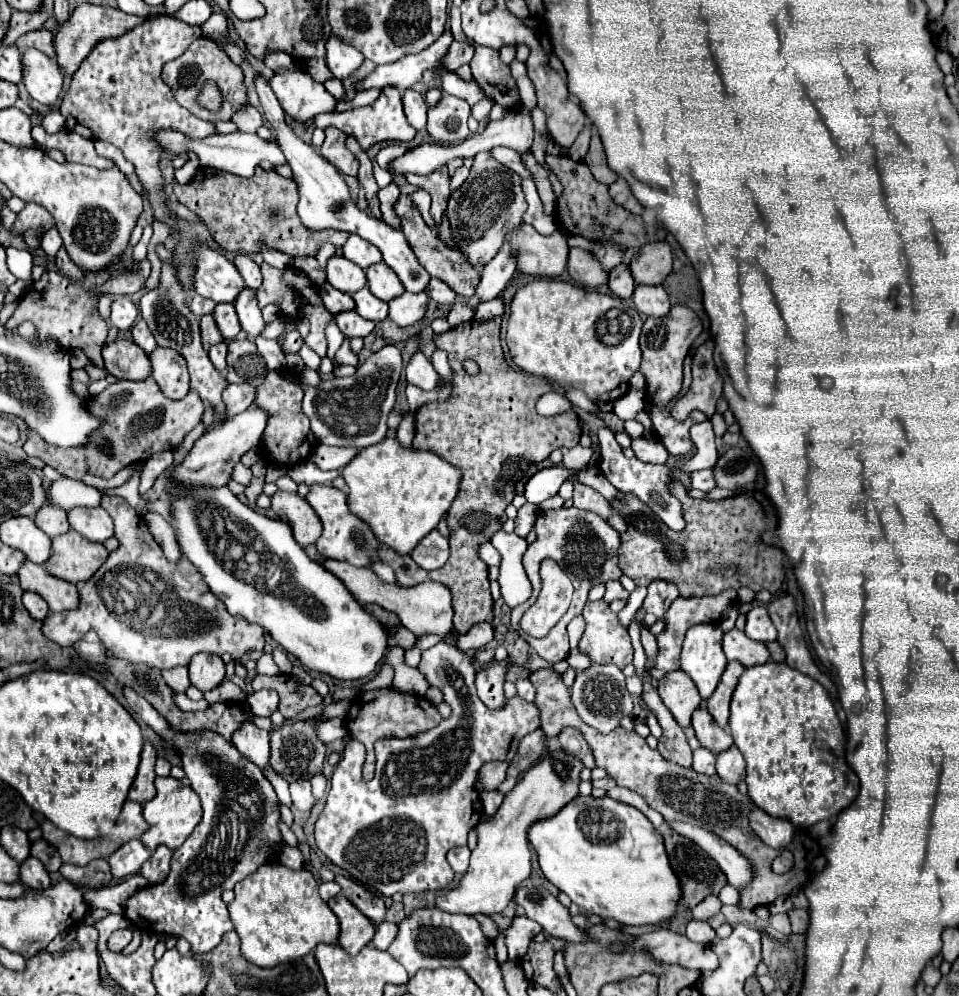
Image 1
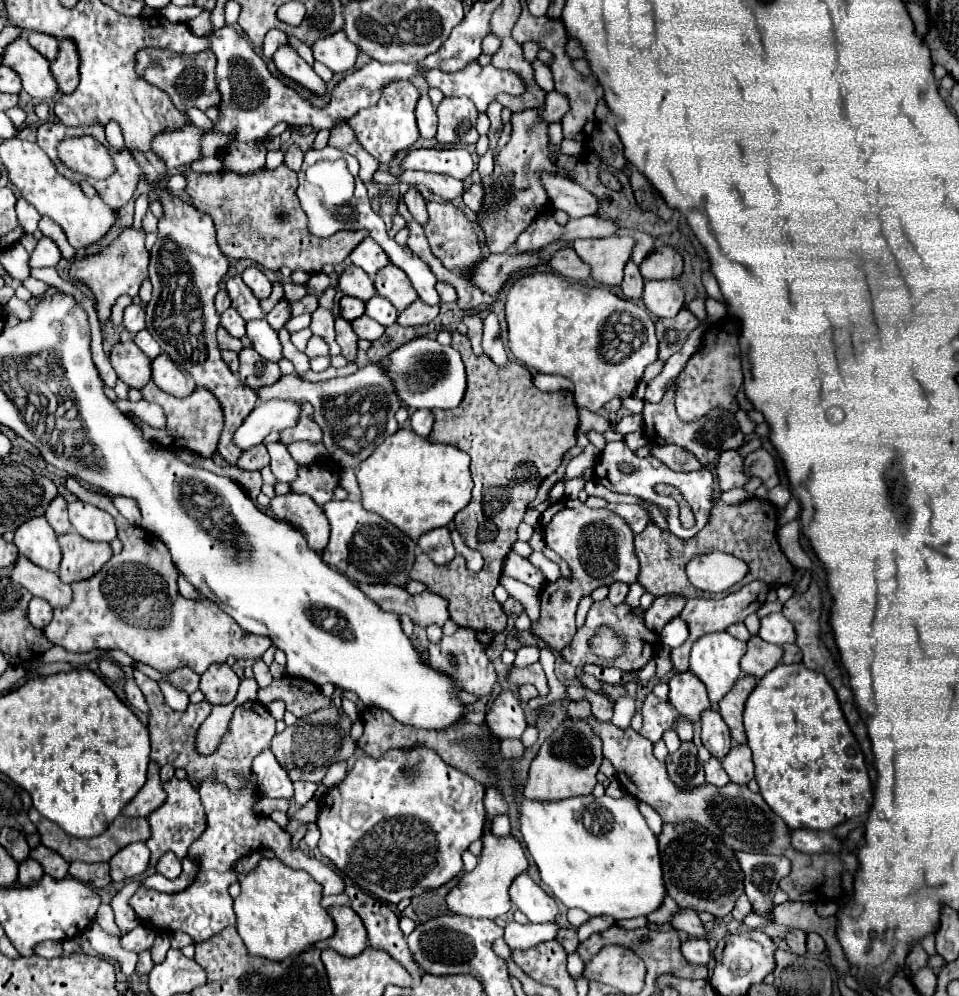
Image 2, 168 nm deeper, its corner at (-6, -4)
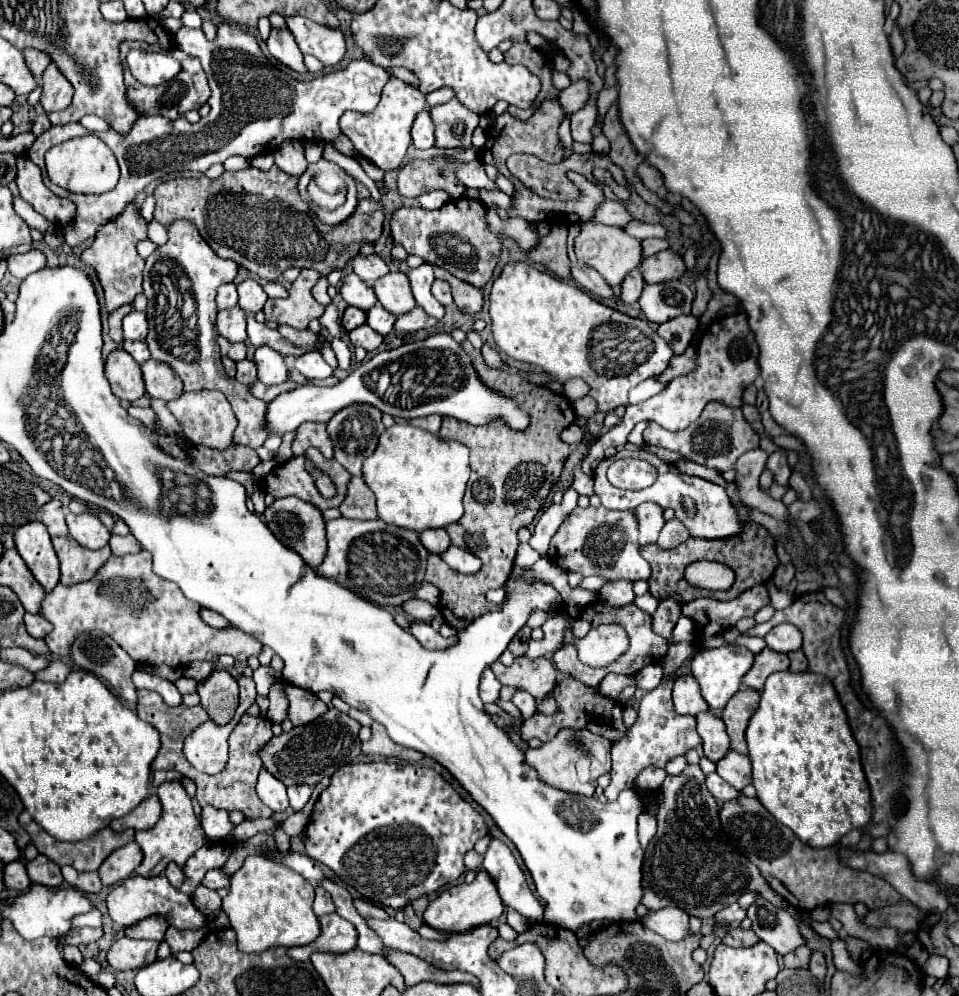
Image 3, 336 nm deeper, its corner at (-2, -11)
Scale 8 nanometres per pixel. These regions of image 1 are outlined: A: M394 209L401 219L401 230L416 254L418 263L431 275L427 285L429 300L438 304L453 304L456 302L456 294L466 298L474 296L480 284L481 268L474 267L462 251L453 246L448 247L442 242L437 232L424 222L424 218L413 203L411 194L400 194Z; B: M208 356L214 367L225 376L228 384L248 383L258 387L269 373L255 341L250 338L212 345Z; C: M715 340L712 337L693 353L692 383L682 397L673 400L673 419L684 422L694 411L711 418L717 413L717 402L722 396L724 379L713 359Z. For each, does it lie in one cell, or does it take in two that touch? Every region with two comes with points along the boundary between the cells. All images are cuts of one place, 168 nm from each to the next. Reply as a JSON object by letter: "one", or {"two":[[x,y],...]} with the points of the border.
{"A":{"two":[[431,278],[443,280],[456,293]]},"B":{"two":[[227,342],[226,359],[224,375]]},"C":"one"}

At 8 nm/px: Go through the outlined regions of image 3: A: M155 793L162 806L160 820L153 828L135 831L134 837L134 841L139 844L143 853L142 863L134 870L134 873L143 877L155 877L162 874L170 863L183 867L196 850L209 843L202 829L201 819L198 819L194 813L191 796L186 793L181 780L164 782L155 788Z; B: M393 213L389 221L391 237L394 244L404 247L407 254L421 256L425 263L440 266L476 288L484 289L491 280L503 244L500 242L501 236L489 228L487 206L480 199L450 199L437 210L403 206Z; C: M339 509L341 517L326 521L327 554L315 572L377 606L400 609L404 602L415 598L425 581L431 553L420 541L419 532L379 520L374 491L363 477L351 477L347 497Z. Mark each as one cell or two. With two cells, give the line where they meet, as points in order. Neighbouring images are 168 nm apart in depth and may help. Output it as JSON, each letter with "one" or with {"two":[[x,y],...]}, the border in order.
{"A":"one","B":"one","C":{"two":[[341,517],[359,519],[377,519]]}}

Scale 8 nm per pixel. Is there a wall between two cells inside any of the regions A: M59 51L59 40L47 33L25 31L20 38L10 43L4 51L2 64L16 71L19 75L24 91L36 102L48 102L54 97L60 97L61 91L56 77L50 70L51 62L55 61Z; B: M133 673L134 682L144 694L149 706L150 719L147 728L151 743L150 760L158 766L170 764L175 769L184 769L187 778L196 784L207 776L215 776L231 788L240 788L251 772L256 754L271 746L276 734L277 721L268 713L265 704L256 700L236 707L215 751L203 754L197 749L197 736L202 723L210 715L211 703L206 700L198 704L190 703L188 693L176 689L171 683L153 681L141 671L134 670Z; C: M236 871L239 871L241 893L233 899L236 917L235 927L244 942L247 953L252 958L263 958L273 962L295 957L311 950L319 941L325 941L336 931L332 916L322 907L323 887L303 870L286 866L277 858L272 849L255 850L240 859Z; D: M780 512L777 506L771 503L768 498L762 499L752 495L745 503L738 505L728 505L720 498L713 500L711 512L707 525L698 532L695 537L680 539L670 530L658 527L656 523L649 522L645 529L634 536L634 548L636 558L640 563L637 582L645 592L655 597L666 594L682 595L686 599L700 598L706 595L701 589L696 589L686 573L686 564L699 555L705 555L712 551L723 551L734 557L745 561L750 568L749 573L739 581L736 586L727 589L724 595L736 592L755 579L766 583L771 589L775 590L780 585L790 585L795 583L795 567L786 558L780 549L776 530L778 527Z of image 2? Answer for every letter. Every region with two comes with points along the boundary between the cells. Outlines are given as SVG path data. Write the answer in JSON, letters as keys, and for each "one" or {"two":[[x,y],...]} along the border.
{"A":{"two":[[28,33],[26,37],[29,44],[50,62]]},"B":{"two":[[159,682],[161,693],[170,706],[175,709],[185,709],[189,702]]},"C":{"two":[[276,858],[266,856],[240,879]]},"D":"one"}

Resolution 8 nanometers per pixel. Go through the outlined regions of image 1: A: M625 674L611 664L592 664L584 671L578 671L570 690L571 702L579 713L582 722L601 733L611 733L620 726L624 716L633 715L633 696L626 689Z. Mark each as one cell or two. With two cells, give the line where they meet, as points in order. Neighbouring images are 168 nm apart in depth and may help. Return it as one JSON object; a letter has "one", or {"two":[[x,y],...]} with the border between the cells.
{"A":"one"}

